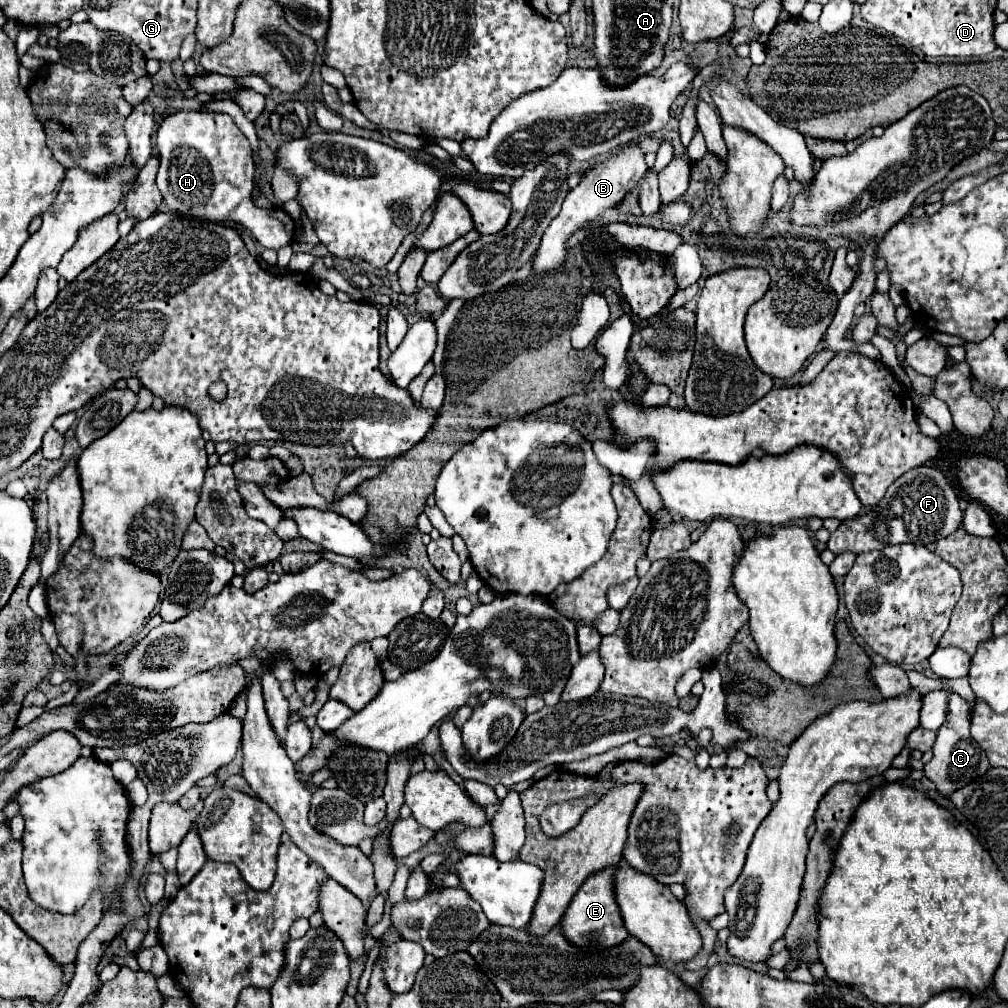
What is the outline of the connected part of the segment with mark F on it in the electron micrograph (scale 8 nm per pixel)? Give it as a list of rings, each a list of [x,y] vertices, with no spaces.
[[[919,465],[905,475],[901,475],[885,493],[879,505],[875,505],[865,515],[857,515],[843,521],[837,531],[831,533],[827,549],[835,555],[851,551],[865,553],[873,549],[885,549],[889,545],[913,543],[929,545],[941,539],[941,535],[953,533],[963,521],[963,511],[959,507],[959,497],[955,497],[953,485],[945,479],[945,473],[933,465]]]

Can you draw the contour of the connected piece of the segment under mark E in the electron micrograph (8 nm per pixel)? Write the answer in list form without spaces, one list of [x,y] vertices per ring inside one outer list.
[[[605,867],[601,871],[597,871],[595,875],[591,875],[581,889],[577,891],[577,895],[573,897],[573,901],[569,903],[561,923],[563,923],[563,931],[565,937],[569,941],[573,941],[579,947],[613,947],[617,943],[623,943],[629,933],[623,925],[623,917],[621,917],[621,909],[617,905],[615,899],[615,875],[617,875],[619,867]]]

